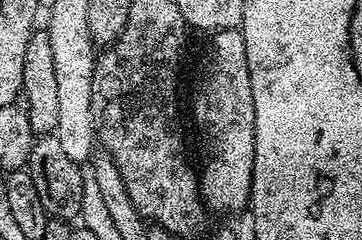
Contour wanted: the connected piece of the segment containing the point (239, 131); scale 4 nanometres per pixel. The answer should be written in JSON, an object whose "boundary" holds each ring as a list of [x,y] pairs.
{"boundary":[[[223,29],[215,32],[214,62],[194,97],[194,121],[202,128],[210,144],[210,162],[200,173],[200,188],[205,204],[220,213],[238,213],[250,203],[250,188],[254,174],[254,144],[256,143],[256,111],[252,103],[252,79],[248,75],[248,51],[244,47],[242,32],[237,29]]]}

